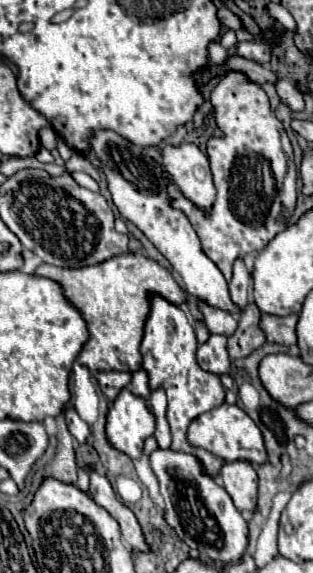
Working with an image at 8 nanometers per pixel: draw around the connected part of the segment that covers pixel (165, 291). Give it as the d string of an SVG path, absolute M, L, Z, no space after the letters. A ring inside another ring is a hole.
M143 254L113 256L101 264L85 268L59 268L53 264L41 264L35 270L37 276L57 282L65 298L81 312L89 328L89 340L85 342L77 362L91 372L97 370L139 370L141 368L140 344L143 338L145 318L149 314L147 296L159 290L163 298L173 304L185 302L185 292L177 286L171 272L157 262L143 258Z

